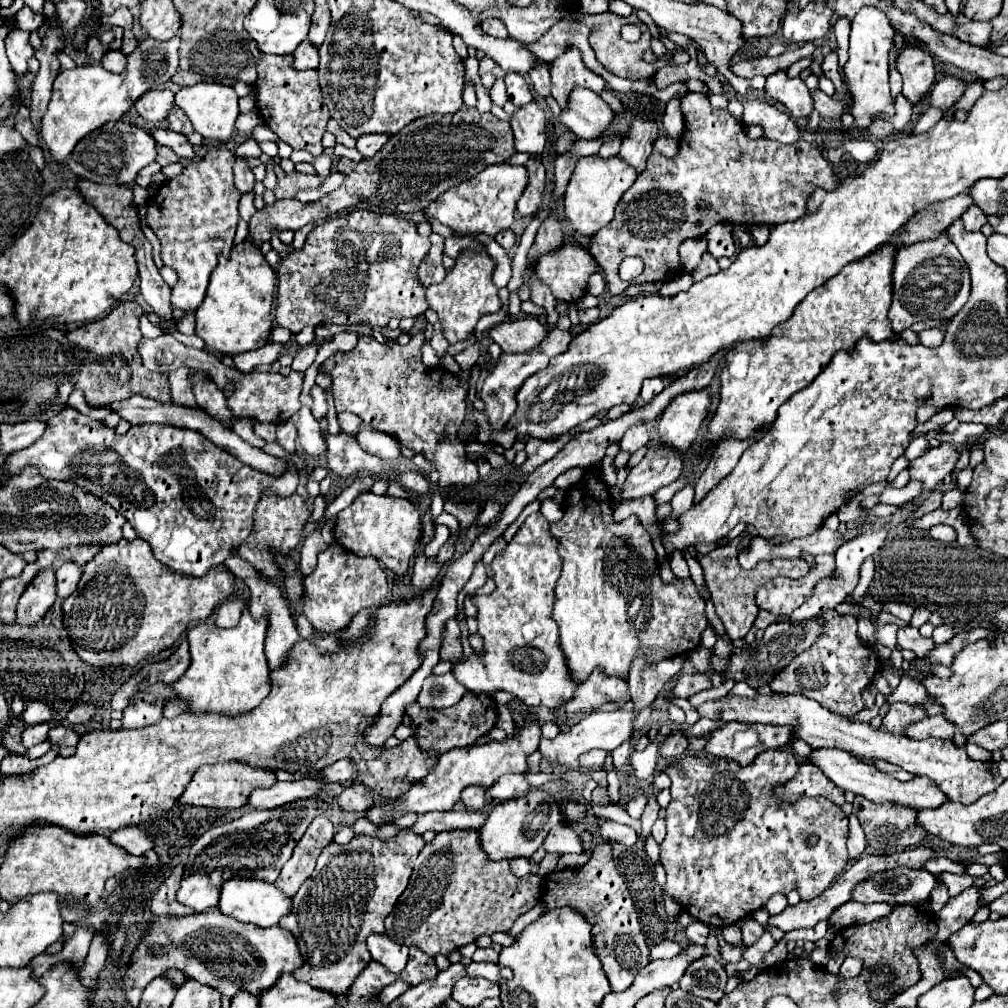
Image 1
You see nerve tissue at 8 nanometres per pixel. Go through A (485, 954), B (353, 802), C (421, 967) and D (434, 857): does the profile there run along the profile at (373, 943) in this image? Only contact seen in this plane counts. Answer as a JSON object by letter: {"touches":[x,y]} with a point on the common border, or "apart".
{"A":"apart","B":"apart","C":{"touches":[406,963]},"D":{"touches":[395,941]}}

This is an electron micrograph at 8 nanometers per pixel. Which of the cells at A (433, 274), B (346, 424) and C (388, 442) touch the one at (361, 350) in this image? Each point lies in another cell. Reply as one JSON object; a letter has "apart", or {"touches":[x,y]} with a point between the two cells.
{"A":"apart","B":{"touches":[351,413]},"C":{"touches":[383,431]}}

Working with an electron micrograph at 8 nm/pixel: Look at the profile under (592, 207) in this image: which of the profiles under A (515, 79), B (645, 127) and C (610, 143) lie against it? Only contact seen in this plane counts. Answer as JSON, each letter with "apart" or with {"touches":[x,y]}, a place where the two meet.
{"A":"apart","B":{"touches":[628,163]},"C":{"touches":[606,158]}}

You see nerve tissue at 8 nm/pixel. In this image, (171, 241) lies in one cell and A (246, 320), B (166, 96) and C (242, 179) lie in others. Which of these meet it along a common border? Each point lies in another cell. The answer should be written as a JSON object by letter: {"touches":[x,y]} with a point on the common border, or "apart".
{"A":{"touches":[211,274]},"B":"apart","C":{"touches":[233,177]}}

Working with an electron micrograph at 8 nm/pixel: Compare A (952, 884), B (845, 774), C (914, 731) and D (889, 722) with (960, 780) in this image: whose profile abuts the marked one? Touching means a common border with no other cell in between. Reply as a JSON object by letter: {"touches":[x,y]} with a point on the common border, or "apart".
{"A":"apart","B":{"touches":[845,751]},"C":{"touches":[926,738]},"D":{"touches":[890,731]}}

